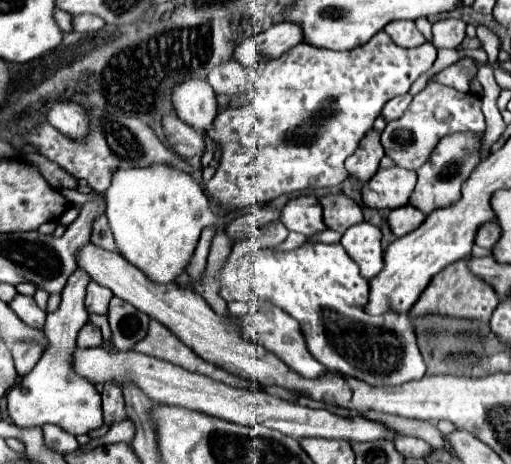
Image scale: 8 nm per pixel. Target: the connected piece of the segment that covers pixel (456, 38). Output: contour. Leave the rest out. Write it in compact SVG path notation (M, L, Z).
M453 16L439 18L433 24L433 44L437 48L457 48L465 36L465 22Z

